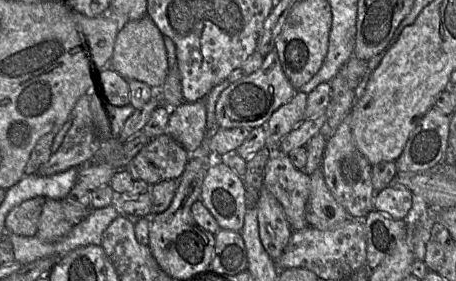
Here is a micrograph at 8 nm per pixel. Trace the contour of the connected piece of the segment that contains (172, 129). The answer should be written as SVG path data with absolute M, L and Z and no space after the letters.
M203 100L183 102L170 110L166 133L192 154L207 138L206 118Z

